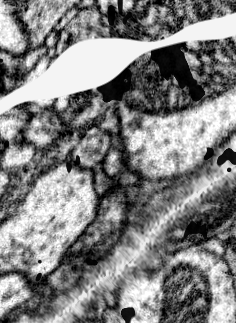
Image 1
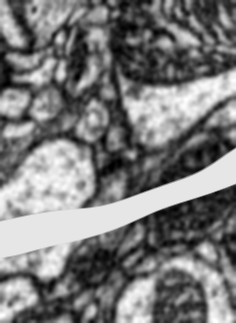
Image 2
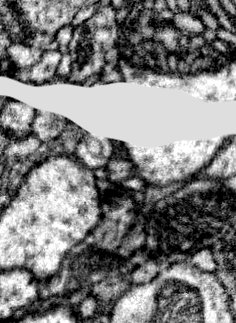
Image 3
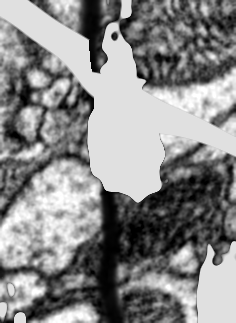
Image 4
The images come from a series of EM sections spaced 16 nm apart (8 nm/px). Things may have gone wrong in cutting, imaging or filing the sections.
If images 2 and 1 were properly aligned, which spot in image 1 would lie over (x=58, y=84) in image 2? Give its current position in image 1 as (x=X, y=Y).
(x=59, y=109)

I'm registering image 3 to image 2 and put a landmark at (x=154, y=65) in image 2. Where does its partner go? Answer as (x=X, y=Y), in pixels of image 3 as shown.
(x=157, y=57)

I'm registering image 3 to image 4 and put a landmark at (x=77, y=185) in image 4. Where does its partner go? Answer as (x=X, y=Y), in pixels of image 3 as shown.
(x=73, y=187)

